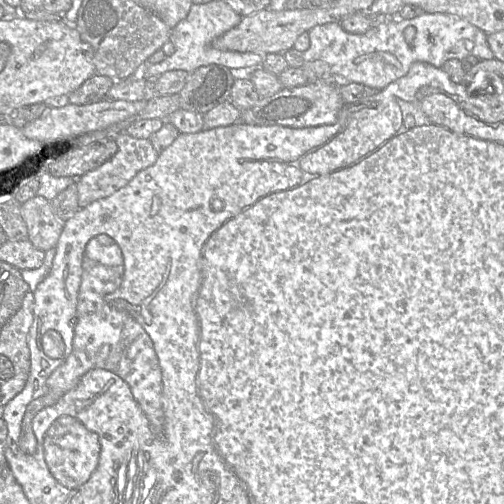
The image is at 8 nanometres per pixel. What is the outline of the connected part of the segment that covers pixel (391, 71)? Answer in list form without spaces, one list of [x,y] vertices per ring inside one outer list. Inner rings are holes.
[[[424,13],[419,17],[406,20],[391,17],[389,21],[378,27],[371,27],[364,34],[348,33],[340,23],[331,22],[313,27],[309,31],[309,37],[310,47],[301,55],[305,62],[323,60],[330,65],[333,75],[342,82],[360,83],[376,91],[386,88],[405,76],[415,62],[424,62],[436,68],[441,68],[450,59],[462,60],[468,56],[475,56],[480,60],[494,58],[488,45],[487,34],[484,31],[467,20],[441,13]],[[408,27],[414,27],[416,30],[416,36],[412,43],[408,43],[404,37],[404,31]]]

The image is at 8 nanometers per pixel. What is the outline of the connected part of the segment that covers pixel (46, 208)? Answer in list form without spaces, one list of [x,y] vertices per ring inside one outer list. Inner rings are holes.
[[[36,195],[21,205],[21,214],[36,248],[46,252],[56,247],[65,222],[57,217],[51,201]]]

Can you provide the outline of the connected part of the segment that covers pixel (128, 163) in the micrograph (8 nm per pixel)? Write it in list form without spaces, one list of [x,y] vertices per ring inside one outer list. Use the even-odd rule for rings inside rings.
[[[124,131],[116,136],[116,143],[118,150],[111,159],[77,179],[80,208],[114,194],[125,187],[140,171],[152,166],[157,161],[159,153],[149,139],[134,138]]]

